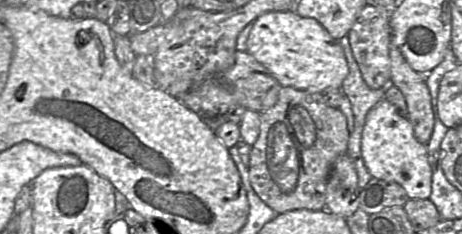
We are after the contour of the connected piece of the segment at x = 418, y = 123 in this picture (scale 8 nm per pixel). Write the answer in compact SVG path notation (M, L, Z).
M392 35L389 56L390 84L395 85L405 97L408 120L411 122L416 139L427 145L433 132L434 114L425 77L411 68L393 43Z

